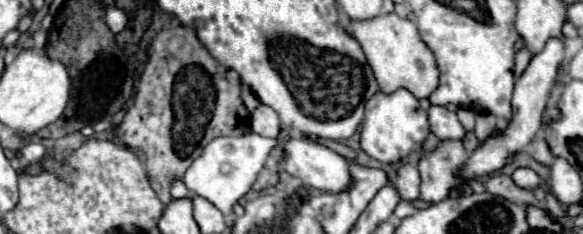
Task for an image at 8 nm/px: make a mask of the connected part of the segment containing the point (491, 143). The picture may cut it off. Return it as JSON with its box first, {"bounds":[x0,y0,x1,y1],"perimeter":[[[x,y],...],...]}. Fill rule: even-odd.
{"bounds":[461,37,567,177],"perimeter":[[[551,37],[547,41],[547,45],[543,47],[541,53],[533,55],[531,63],[527,65],[527,69],[523,71],[523,75],[515,81],[515,93],[513,93],[513,121],[509,123],[509,127],[505,127],[505,131],[501,135],[491,135],[465,163],[461,175],[463,177],[481,177],[481,175],[489,175],[497,169],[501,169],[503,165],[507,165],[515,153],[519,153],[541,129],[543,125],[543,113],[547,109],[551,91],[557,83],[559,77],[559,67],[565,65],[567,57],[565,57],[565,37]]]}

